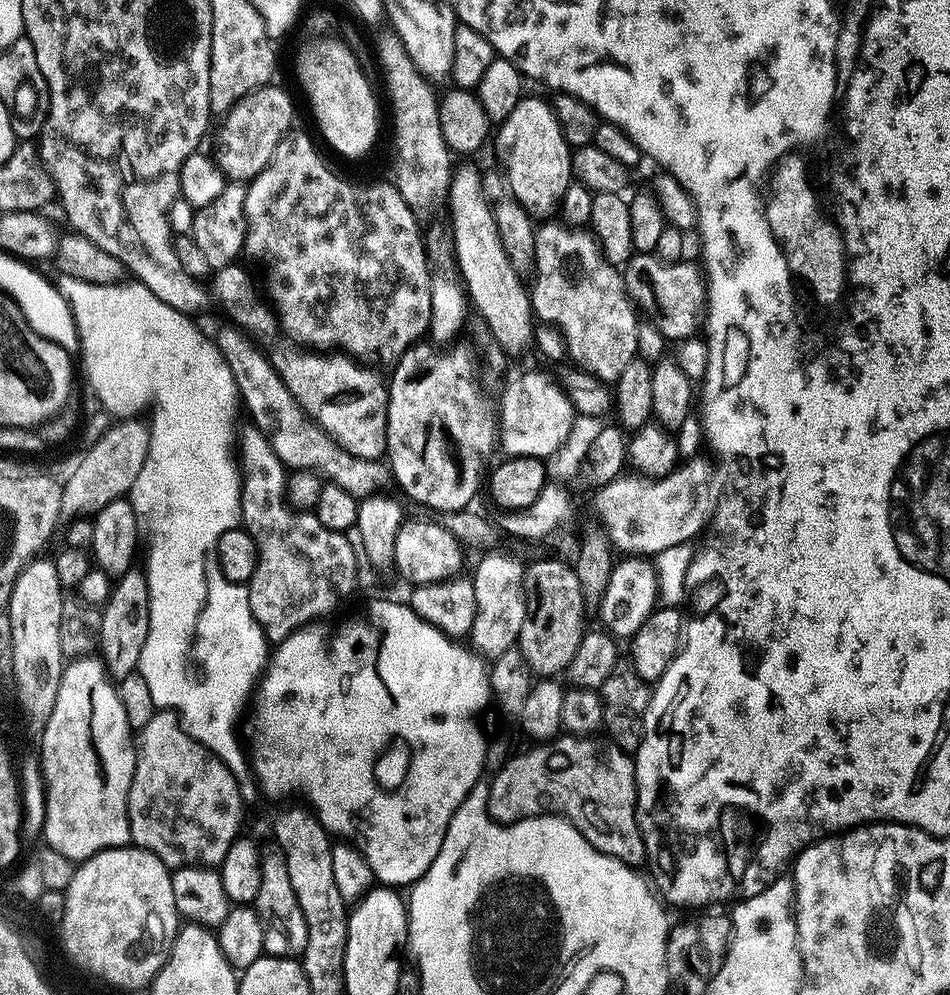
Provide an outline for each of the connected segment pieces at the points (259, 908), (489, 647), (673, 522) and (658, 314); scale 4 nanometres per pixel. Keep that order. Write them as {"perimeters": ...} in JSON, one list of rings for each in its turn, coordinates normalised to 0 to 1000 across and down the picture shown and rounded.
{"perimeters":[[[[283,850],[277,853],[274,874],[276,886],[272,889],[267,912],[276,927],[279,958],[284,961],[319,962],[322,955],[322,923],[318,923],[318,911],[314,911],[314,898],[309,898],[305,874],[301,874],[301,862],[296,852]]],[[[522,554],[506,558],[509,560],[502,565],[501,576],[496,576],[495,579],[503,604],[503,613],[499,617],[499,629],[495,636],[495,647],[509,661],[520,661],[524,657],[533,657],[533,653],[544,650],[556,608],[556,602],[552,599],[553,568],[546,567],[539,559],[529,559]]],[[[715,468],[701,478],[701,484],[654,476],[631,490],[634,492],[629,496],[629,503],[634,503],[631,513],[648,513],[648,521],[633,521],[629,527],[640,538],[644,551],[665,561],[688,561],[705,549],[731,544],[746,526],[752,510],[752,505],[726,503],[724,484],[720,484],[720,473]]],[[[666,255],[655,269],[661,301],[671,315],[682,317],[681,325],[689,328],[703,344],[732,339],[743,310],[743,282],[738,270],[732,264],[722,264],[699,265],[689,255]]]]}

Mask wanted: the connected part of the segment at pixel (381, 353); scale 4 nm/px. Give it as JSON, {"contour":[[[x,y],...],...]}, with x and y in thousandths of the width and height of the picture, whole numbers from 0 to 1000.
{"contour":[[[304,132],[298,137],[284,159],[284,163],[267,180],[260,182],[259,203],[257,204],[257,250],[256,256],[262,257],[269,265],[278,268],[278,281],[282,284],[282,297],[285,309],[293,319],[293,330],[300,334],[309,345],[321,351],[336,352],[345,356],[353,352],[382,364],[387,368],[396,368],[401,362],[407,368],[416,367],[425,354],[435,346],[441,346],[447,341],[453,324],[453,291],[457,280],[456,274],[451,274],[453,262],[446,248],[443,222],[423,203],[423,195],[419,195],[416,184],[407,180],[396,181],[393,185],[374,185],[362,177],[357,177],[343,162],[337,158],[335,150],[328,146],[328,141],[320,133]]]}

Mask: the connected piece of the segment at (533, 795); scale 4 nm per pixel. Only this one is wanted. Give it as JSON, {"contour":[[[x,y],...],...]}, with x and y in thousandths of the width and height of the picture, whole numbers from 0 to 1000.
{"contour":[[[591,738],[584,744],[565,747],[560,750],[557,756],[547,756],[543,761],[532,763],[525,769],[523,778],[519,784],[514,788],[514,819],[522,825],[523,828],[539,828],[542,824],[553,824],[556,820],[571,820],[580,818],[583,820],[593,820],[594,823],[599,824],[603,830],[613,838],[613,842],[617,842],[617,846],[621,846],[621,850],[625,850],[634,858],[651,862],[656,868],[663,868],[666,870],[677,869],[680,864],[680,857],[678,855],[678,843],[674,837],[674,831],[669,825],[669,770],[666,761],[662,757],[645,748],[639,742],[624,742],[623,740],[604,740],[601,738]]]}

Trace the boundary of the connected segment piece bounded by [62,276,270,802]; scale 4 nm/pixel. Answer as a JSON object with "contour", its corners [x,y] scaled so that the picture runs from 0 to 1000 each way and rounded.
{"contour":[[[67,277],[65,283],[67,284],[65,284],[65,292],[67,294],[68,301],[72,302],[76,309],[77,320],[80,322],[81,336],[84,338],[83,353],[86,355],[86,357],[88,356],[88,374],[91,377],[93,377],[93,386],[95,389],[97,389],[98,396],[101,397],[103,401],[105,401],[106,408],[109,409],[112,413],[119,414],[119,416],[122,417],[122,420],[143,420],[148,417],[146,414],[154,413],[155,410],[159,408],[159,406],[161,410],[160,424],[158,423],[158,425],[155,427],[157,434],[157,452],[154,456],[153,466],[149,468],[149,472],[146,473],[145,480],[142,480],[141,486],[137,493],[139,512],[141,513],[141,517],[143,518],[143,523],[147,526],[147,530],[149,532],[151,538],[154,540],[154,543],[156,539],[156,571],[153,570],[151,572],[151,576],[152,581],[156,586],[156,600],[158,601],[158,609],[156,610],[156,612],[158,613],[158,633],[154,637],[154,649],[149,649],[149,661],[147,662],[147,670],[145,674],[147,675],[148,679],[153,681],[154,686],[158,691],[158,698],[161,702],[163,711],[168,714],[180,714],[184,716],[185,719],[189,721],[189,727],[193,728],[197,736],[199,736],[200,739],[202,739],[202,741],[204,741],[204,743],[207,744],[209,748],[214,748],[215,751],[220,752],[221,755],[223,755],[223,757],[225,757],[227,761],[231,762],[232,765],[235,766],[237,770],[241,772],[242,775],[244,775],[244,777],[246,778],[246,782],[248,783],[248,785],[251,785],[251,787],[253,787],[254,800],[257,801],[258,805],[265,806],[265,803],[267,803],[268,800],[272,800],[272,789],[265,778],[262,761],[259,759],[258,753],[255,751],[254,741],[253,744],[251,741],[248,741],[248,736],[246,733],[244,733],[244,731],[246,731],[248,728],[248,715],[251,715],[252,712],[256,710],[256,708],[258,711],[259,705],[262,703],[263,699],[263,694],[269,689],[272,682],[274,681],[284,662],[284,647],[279,640],[278,634],[275,633],[273,625],[267,621],[267,617],[263,613],[263,601],[261,600],[260,590],[258,590],[258,588],[256,587],[247,587],[246,585],[242,585],[240,582],[238,582],[238,580],[236,580],[236,578],[233,577],[231,570],[222,569],[223,571],[219,571],[219,563],[221,567],[221,564],[224,562],[227,553],[227,546],[229,545],[229,541],[234,537],[238,537],[238,533],[242,533],[243,531],[249,530],[249,528],[254,526],[253,483],[255,481],[255,475],[251,469],[251,458],[249,455],[246,453],[246,447],[249,445],[251,442],[251,425],[248,426],[248,417],[251,417],[252,414],[255,414],[255,403],[253,401],[253,395],[248,393],[246,376],[242,376],[242,368],[238,368],[238,364],[236,363],[236,361],[234,360],[234,356],[232,355],[232,349],[228,348],[226,341],[223,341],[221,345],[217,346],[215,342],[204,342],[204,336],[202,336],[202,342],[187,342],[187,340],[198,340],[198,336],[196,336],[196,338],[194,338],[194,336],[171,336],[168,332],[162,332],[162,330],[145,330],[145,312],[139,312],[139,306],[137,306],[137,304],[133,302],[133,295],[124,295],[124,293],[120,291],[120,283],[116,285],[92,285],[91,283],[86,283],[85,281],[79,281],[78,279],[74,279],[73,277]]]}

